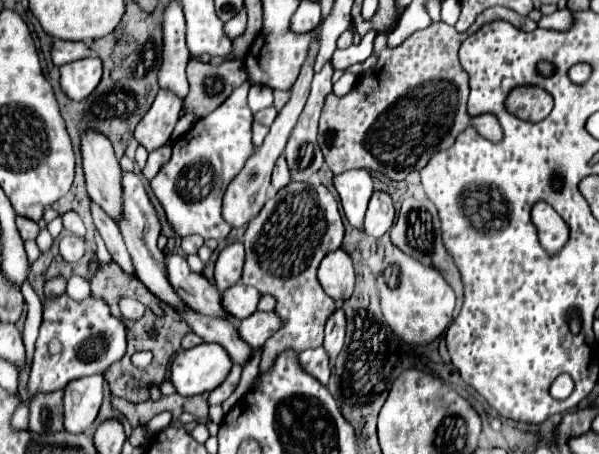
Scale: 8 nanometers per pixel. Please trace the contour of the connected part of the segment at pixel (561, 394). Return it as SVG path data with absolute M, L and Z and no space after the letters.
M560 374L560 376L554 380L554 384L552 384L552 388L550 388L550 394L552 394L556 400L564 400L564 398L570 396L572 388L574 388L572 378L566 376L566 374Z

